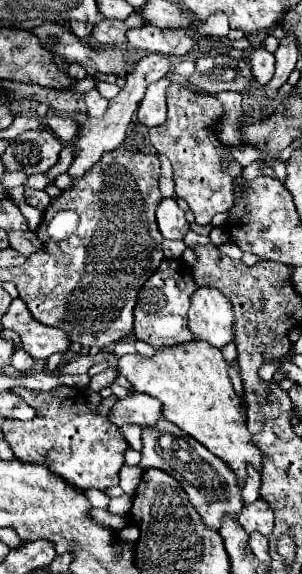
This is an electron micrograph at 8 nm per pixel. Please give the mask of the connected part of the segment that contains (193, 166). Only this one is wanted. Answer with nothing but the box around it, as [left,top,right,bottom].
[148,83,242,225]

